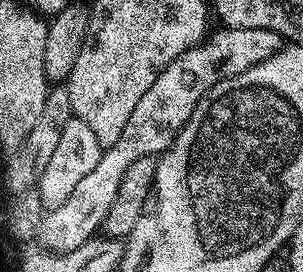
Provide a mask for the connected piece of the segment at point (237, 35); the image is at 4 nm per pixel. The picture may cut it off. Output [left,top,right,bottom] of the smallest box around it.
[40,27,284,253]

